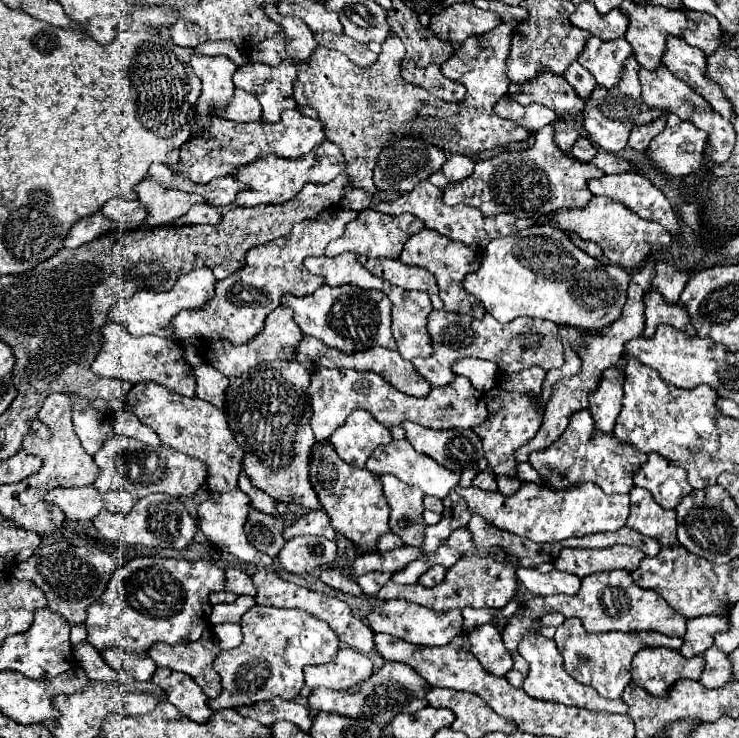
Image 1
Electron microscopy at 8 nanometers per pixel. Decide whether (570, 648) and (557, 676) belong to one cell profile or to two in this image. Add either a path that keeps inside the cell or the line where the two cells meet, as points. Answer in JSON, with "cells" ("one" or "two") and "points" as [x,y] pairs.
{"cells":"two","points":[[554,639],[559,648],[559,653],[561,653],[564,659],[563,667],[575,681],[583,685],[589,685],[601,697],[607,699],[622,698]]}

